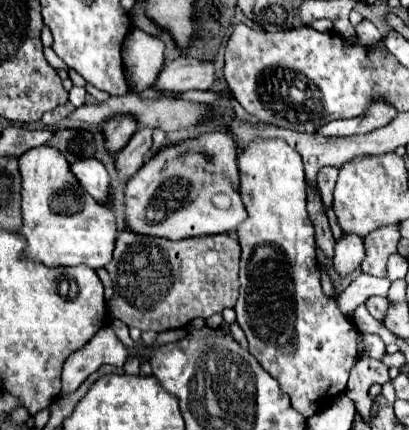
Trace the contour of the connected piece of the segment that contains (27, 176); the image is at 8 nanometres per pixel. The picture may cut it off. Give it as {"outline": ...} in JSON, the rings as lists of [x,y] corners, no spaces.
{"outline":[[[40,146],[24,152],[20,156],[20,174],[22,174],[22,234],[28,242],[24,254],[26,258],[32,258],[36,262],[46,262],[46,266],[78,266],[86,264],[94,270],[104,268],[112,260],[114,244],[116,244],[116,216],[110,208],[100,206],[78,182],[78,178],[72,174],[72,168],[68,160],[62,156],[58,148],[52,146]]]}

